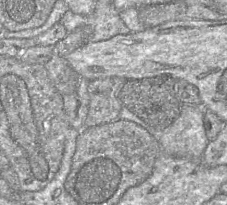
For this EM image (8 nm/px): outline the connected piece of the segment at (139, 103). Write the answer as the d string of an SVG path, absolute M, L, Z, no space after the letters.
M156 76L126 80L118 98L122 105L158 131L164 131L180 115L182 103L175 92L176 79Z

